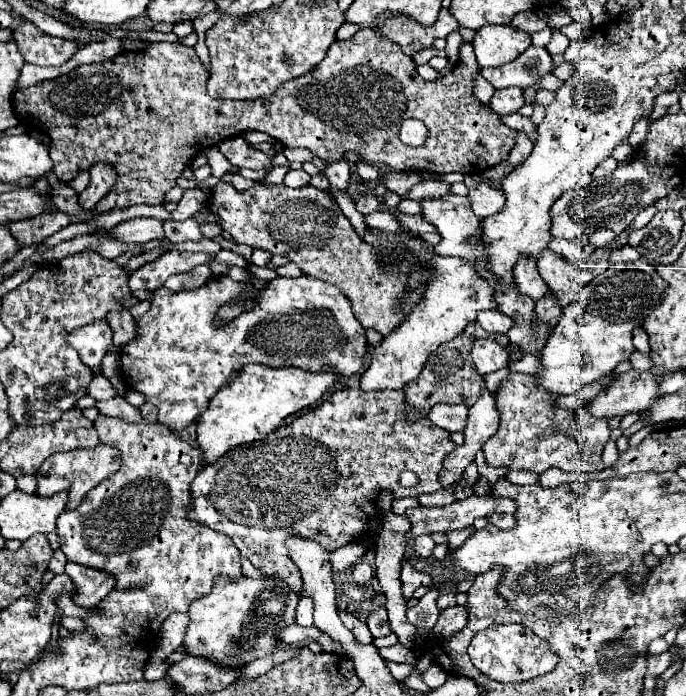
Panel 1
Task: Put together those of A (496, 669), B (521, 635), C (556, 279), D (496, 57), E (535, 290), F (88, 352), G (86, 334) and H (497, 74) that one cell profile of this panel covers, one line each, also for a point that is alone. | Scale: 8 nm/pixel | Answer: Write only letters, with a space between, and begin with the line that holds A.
A B
C
D
E
F G
H

